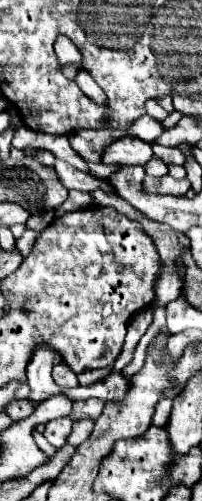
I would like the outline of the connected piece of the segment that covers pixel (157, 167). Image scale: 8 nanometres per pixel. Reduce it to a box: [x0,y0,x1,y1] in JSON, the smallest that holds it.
[145,157,167,177]

